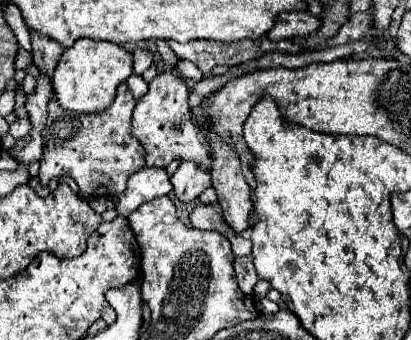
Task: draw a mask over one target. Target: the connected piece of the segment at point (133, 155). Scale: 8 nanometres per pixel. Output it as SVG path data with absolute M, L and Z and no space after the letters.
M123 82L117 88L117 96L109 108L95 114L75 114L63 110L57 100L49 102L47 126L43 132L43 160L39 170L39 184L49 186L53 178L71 176L79 186L79 196L111 198L115 200L127 184L127 178L145 168L145 150L131 134L131 112L137 100Z

